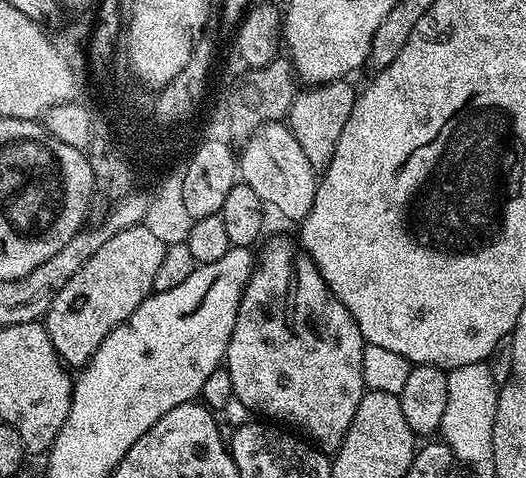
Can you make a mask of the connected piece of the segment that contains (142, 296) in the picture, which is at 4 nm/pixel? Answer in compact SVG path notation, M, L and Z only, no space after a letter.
M140 223L108 238L108 242L64 282L64 290L52 298L52 306L44 317L48 338L52 338L52 346L63 364L74 370L81 369L96 354L100 342L154 292L156 270L165 253L166 244Z

